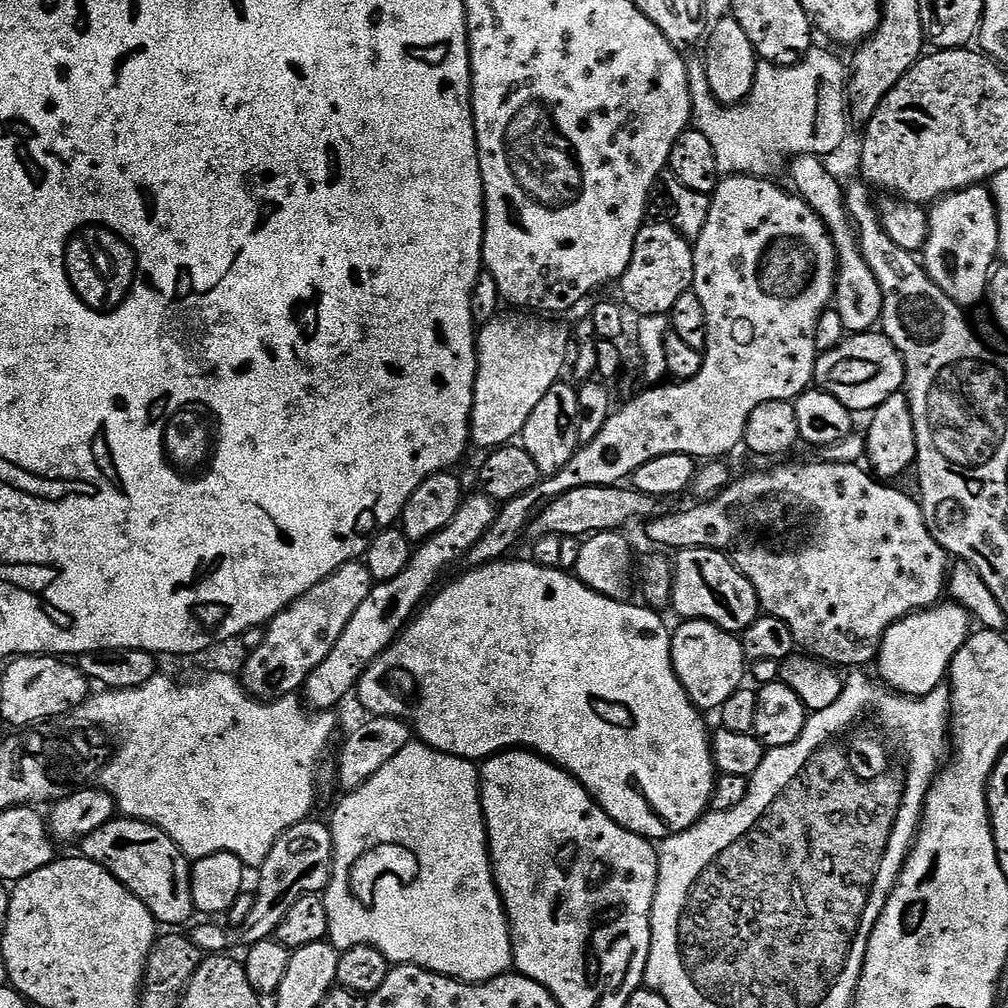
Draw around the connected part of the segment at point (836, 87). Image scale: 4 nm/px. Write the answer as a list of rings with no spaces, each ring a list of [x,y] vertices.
[[[813,46],[805,56],[803,56],[797,64],[791,64],[785,68],[779,68],[776,64],[765,64],[763,62],[756,65],[756,77],[754,78],[754,86],[747,101],[743,104],[720,104],[716,100],[716,95],[710,90],[710,82],[706,78],[706,70],[703,63],[694,62],[688,64],[688,85],[690,86],[690,98],[692,99],[692,118],[691,123],[694,125],[695,131],[706,134],[706,138],[710,142],[711,148],[714,150],[714,158],[718,158],[718,170],[724,176],[762,176],[765,178],[775,177],[775,172],[785,171],[786,165],[790,158],[797,156],[818,156],[828,158],[831,152],[836,152],[844,144],[844,139],[848,136],[848,128],[850,129],[850,109],[848,106],[848,77],[846,64],[839,60],[832,52],[820,46]]]

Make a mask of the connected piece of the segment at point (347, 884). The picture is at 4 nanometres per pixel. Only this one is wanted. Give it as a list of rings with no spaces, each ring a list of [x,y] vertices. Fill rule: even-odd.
[[[411,742],[402,750],[399,750],[394,759],[386,766],[382,766],[380,770],[372,778],[370,778],[361,788],[356,791],[349,791],[344,797],[344,808],[340,808],[336,812],[336,817],[330,820],[332,830],[332,841],[334,842],[334,854],[332,855],[332,877],[328,883],[328,887],[324,889],[322,895],[324,905],[326,906],[326,914],[328,915],[328,934],[327,939],[336,947],[336,951],[341,953],[350,950],[356,946],[374,946],[383,956],[388,959],[389,965],[413,964],[419,968],[425,968],[431,972],[437,972],[439,976],[449,976],[451,980],[462,980],[466,984],[484,984],[487,980],[494,980],[499,976],[511,973],[514,965],[512,963],[512,931],[508,925],[508,915],[504,909],[504,903],[500,897],[500,891],[496,885],[496,879],[492,873],[492,858],[488,853],[488,827],[484,824],[484,811],[480,805],[480,768],[475,763],[463,760],[457,756],[451,756],[445,752],[439,752],[428,747],[427,744],[419,742]]]

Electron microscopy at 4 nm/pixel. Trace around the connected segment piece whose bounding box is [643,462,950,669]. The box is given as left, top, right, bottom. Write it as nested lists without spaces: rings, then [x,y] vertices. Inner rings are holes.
[[[819,463],[788,464],[785,468],[772,468],[769,472],[752,472],[749,476],[737,475],[732,483],[726,485],[712,499],[693,503],[693,508],[684,508],[681,512],[665,511],[647,521],[643,528],[645,534],[648,535],[649,542],[657,544],[660,547],[657,549],[660,550],[668,550],[664,548],[672,548],[671,550],[709,548],[715,552],[725,553],[728,559],[735,564],[736,569],[754,586],[756,597],[760,599],[761,609],[767,615],[782,618],[782,622],[786,622],[786,626],[790,626],[797,645],[805,653],[829,665],[839,666],[841,669],[852,668],[855,664],[868,664],[871,660],[873,663],[879,657],[880,643],[891,624],[896,624],[911,612],[922,612],[926,608],[941,603],[948,582],[950,556],[931,536],[924,521],[924,512],[920,509],[920,501],[915,495],[907,496],[902,489],[892,488],[896,486],[889,486],[887,483],[881,482],[871,471],[865,470],[859,463]]]

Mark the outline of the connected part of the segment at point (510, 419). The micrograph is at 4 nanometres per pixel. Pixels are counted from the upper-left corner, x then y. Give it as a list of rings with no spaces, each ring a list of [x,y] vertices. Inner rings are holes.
[[[504,310],[499,313],[497,319],[483,325],[479,329],[476,338],[476,385],[474,386],[474,402],[472,403],[472,430],[470,440],[473,445],[476,444],[483,450],[491,450],[501,447],[509,442],[515,441],[520,433],[524,431],[526,422],[530,418],[530,414],[534,414],[534,406],[538,406],[538,402],[542,402],[542,398],[546,398],[546,390],[550,390],[550,386],[554,386],[565,375],[566,369],[563,364],[563,354],[570,343],[570,332],[563,328],[560,324],[555,324],[555,319],[545,318],[540,314],[533,314],[527,310]]]

